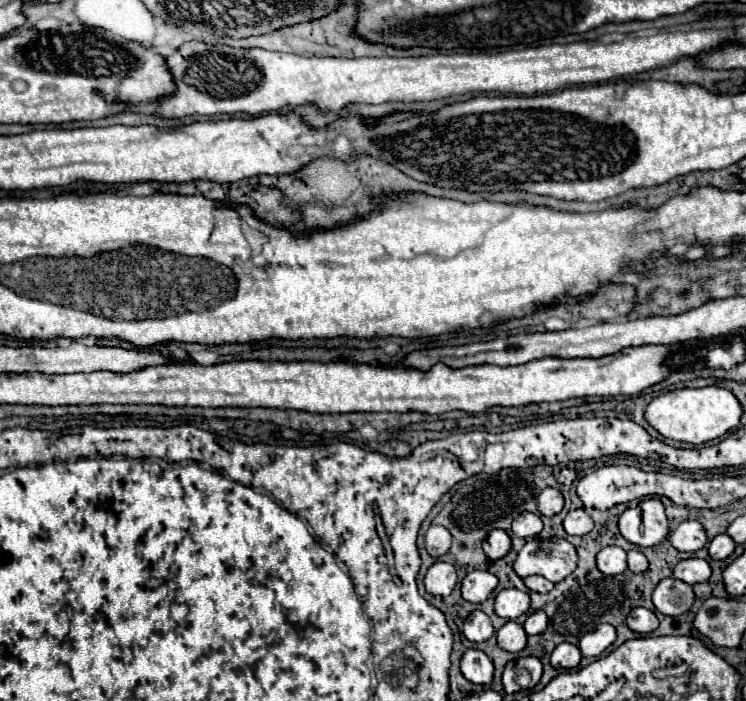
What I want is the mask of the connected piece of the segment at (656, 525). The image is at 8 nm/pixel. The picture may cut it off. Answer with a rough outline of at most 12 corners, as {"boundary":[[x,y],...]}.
{"boundary":[[660,498],[630,504],[620,516],[622,536],[656,546],[668,536]]}

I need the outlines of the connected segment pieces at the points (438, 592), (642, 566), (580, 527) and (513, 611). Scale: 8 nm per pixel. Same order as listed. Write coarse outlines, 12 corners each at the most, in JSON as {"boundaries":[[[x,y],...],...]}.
{"boundaries":[[[432,564],[424,578],[434,596],[450,596],[458,582],[454,564]],[[640,550],[628,552],[628,568],[634,574],[648,570]],[[582,508],[564,518],[568,534],[584,536],[594,522]],[[518,588],[496,594],[496,614],[516,620],[530,610],[530,596]]]}

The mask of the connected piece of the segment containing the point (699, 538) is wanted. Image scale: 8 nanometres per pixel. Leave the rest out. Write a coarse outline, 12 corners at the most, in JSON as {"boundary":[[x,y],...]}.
{"boundary":[[696,520],[682,522],[670,542],[680,552],[698,552],[706,530]]}

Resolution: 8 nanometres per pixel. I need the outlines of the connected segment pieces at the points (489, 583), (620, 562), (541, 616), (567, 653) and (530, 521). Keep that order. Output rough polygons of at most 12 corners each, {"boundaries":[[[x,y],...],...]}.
{"boundaries":[[[474,570],[462,580],[462,598],[484,602],[498,578],[486,570]],[[618,546],[598,552],[596,564],[604,574],[626,570],[626,552]],[[544,610],[532,612],[526,622],[526,634],[542,634],[548,626]],[[564,642],[554,648],[550,662],[556,670],[580,664],[578,646]],[[522,512],[512,522],[518,538],[534,538],[542,532],[542,520]]]}

